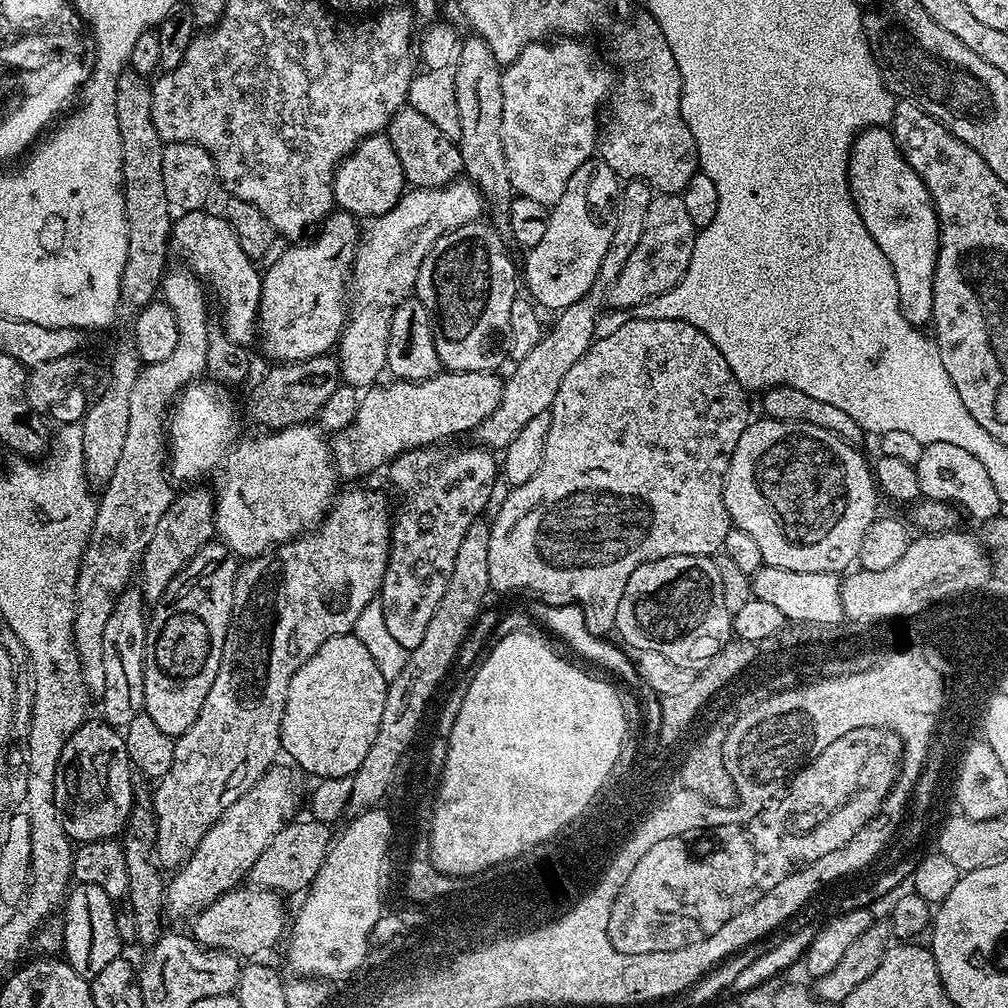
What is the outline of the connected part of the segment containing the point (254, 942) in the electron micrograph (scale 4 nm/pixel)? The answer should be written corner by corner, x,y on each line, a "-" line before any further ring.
237,886
202,910
191,921
191,937
204,949
231,952
239,958
256,958
259,952
268,952
286,932
284,904
279,895
255,886

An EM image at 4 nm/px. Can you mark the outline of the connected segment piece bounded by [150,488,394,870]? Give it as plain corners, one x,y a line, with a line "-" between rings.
356,488
353,492
341,491
332,501
332,507
328,509
323,520
316,525
314,530
309,530
295,540
287,540
285,544
277,544
270,552
262,556
253,556
247,561
248,564
239,569
236,574
236,585
234,586
234,602
232,603
232,625
228,627
224,653
218,674
210,686
210,694
206,694
206,702
202,702
202,710
190,726
181,736
175,737
174,762
170,762
170,770
165,776
159,777
160,785
156,788
156,797
150,800
150,807
156,815
156,843
154,845
154,860
161,869
176,870
187,863
192,852
202,842
203,836
220,818
223,812
242,795
246,794
264,772
277,763
281,755
280,727
282,726
282,714
286,706
286,694
290,690
290,678
298,674
298,670
311,656
322,646
322,642
330,642
335,636
347,636
355,629
358,622
358,614
366,610
366,606
380,594
380,587
386,574
388,555
392,549
392,534
394,512
388,509
388,500
380,492
372,488

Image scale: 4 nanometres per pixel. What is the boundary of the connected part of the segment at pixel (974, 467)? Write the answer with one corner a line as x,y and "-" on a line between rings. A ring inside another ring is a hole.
950,442
925,444
922,458
918,458
914,467
918,474
921,497
946,500
959,509
967,519
969,516
972,520
980,520
979,522
995,520
1001,515
1002,505
998,493
994,490
994,482
990,482
990,474
986,474
982,462
978,462
974,454
962,450
962,446
954,446

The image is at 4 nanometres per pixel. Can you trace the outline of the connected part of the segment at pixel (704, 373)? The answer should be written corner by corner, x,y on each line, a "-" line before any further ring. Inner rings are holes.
630,318
626,326
618,326
610,338
593,339
592,345
582,354
566,378
562,378
562,386
558,386
558,394
554,394
554,402
550,409
550,434
546,434
546,454
542,454
542,466
538,466
538,474
530,478
522,486
512,488
509,496
500,504
496,512
496,521
491,521
489,530
489,582
491,591
520,592
529,588
533,597
550,604
575,604
585,614
586,626
590,633
598,637
607,637
616,626
618,618
618,602
622,602
622,590
626,590
626,582
630,582
630,574
638,570
647,560
670,558
671,556
711,556
715,557
726,542
726,534
730,527
726,502
724,501
724,480
728,476
730,458
734,454
734,446
738,446
738,438
748,428
748,400
744,385
738,383
726,358
694,326
681,320
637,320

